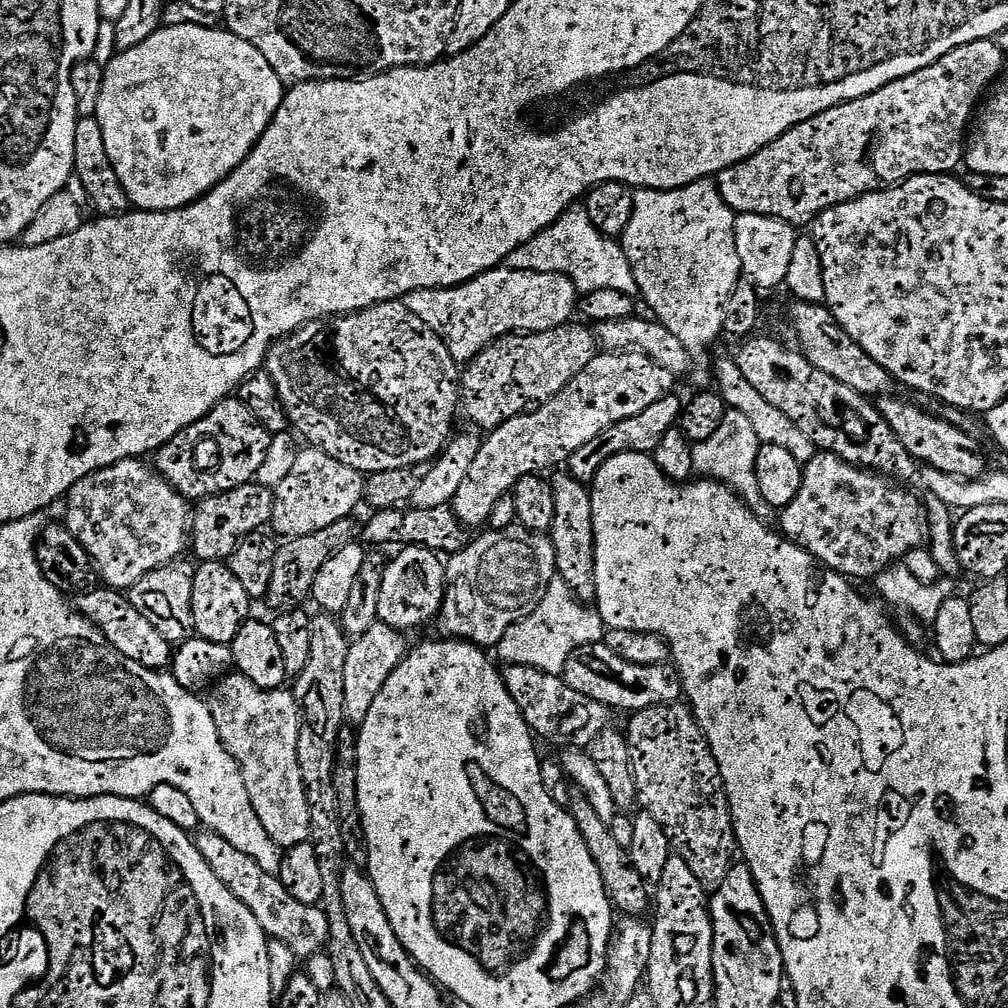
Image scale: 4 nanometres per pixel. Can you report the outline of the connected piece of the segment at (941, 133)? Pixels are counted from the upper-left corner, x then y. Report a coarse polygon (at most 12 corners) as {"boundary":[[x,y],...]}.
{"boundary":[[994,41],[794,126],[718,173],[737,214],[808,226],[955,173]]}

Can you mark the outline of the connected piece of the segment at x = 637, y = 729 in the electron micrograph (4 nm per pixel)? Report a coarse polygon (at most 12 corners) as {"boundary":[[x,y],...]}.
{"boundary":[[683,703],[629,719],[638,804],[705,889],[736,831],[718,762]]}

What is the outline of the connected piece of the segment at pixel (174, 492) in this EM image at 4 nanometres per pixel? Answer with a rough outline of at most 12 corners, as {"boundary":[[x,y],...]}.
{"boundary":[[143,459],[68,491],[63,523],[113,590],[179,561],[190,504]]}

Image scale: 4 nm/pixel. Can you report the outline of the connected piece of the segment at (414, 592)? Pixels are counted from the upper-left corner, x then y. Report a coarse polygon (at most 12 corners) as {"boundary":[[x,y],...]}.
{"boundary":[[404,546],[379,577],[379,623],[408,634],[441,615],[444,564]]}

